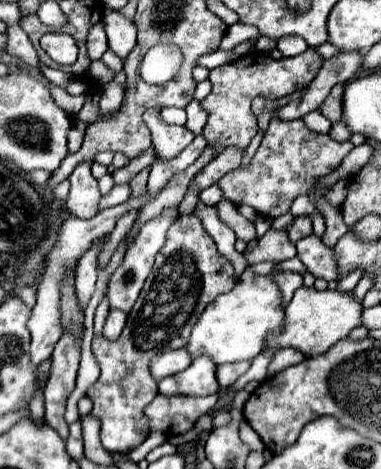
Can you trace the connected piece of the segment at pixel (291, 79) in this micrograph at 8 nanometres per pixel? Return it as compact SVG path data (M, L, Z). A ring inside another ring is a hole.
M309 47L305 53L275 61L271 57L261 57L265 53L251 51L247 57L239 57L237 61L225 63L211 71L209 81L215 83L211 95L201 103L203 111L207 113L207 125L203 127L203 137L207 139L207 145L215 149L215 157L223 153L227 147L235 149L247 149L251 139L257 135L257 115L251 111L251 101L255 97L265 99L281 99L285 95L291 95L297 89L307 87L319 73L319 67L323 65L323 57L317 53L317 49Z

